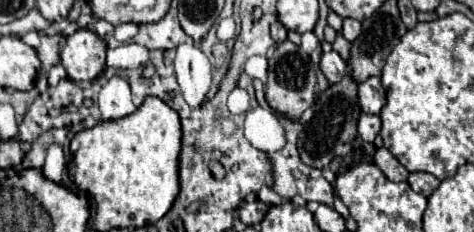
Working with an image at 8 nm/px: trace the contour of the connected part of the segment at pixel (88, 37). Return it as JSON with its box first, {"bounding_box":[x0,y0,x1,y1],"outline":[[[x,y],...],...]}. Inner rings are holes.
{"bounding_box":[60,28,106,82],"outline":[[[80,28],[72,36],[64,38],[60,62],[66,68],[68,78],[72,78],[74,82],[92,82],[104,68],[106,44],[96,32]]]}

